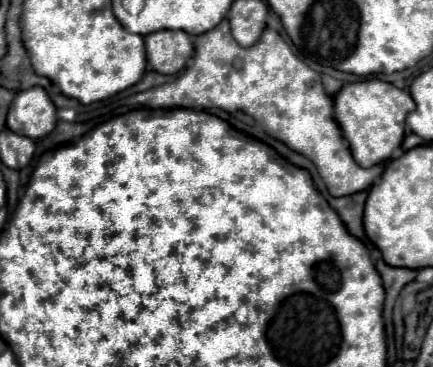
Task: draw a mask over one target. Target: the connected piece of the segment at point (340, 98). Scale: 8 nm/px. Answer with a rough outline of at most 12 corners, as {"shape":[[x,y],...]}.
{"shape":[[378,78],[346,84],[334,118],[370,168],[402,144],[414,100]]}

